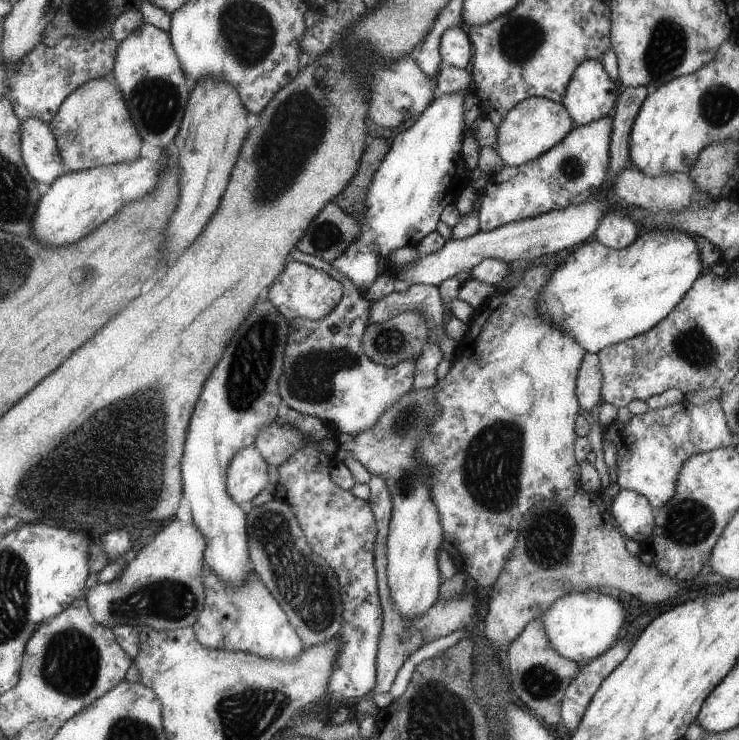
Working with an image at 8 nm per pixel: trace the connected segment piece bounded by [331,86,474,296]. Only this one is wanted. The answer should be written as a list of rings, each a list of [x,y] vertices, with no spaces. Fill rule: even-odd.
[[[470,86],[470,90],[466,89],[461,93],[436,96],[429,108],[416,118],[414,125],[394,138],[392,147],[385,154],[375,172],[367,190],[367,207],[364,218],[358,220],[361,223],[360,236],[341,257],[331,264],[339,270],[339,273],[350,278],[351,283],[357,286],[362,296],[365,296],[368,287],[380,274],[378,272],[380,258],[383,258],[386,264],[393,250],[405,246],[414,247],[414,244],[418,244],[424,236],[434,232],[444,207],[454,204],[457,196],[470,185],[471,172],[467,169],[463,158],[460,158],[462,138],[464,138],[464,124],[462,124],[464,122],[464,100],[469,92],[474,94],[473,86]]]

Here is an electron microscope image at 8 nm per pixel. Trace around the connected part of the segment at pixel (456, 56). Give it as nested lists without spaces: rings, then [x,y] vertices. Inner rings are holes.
[[[460,25],[448,28],[439,42],[439,51],[444,64],[468,69],[470,60],[473,60],[471,40]]]

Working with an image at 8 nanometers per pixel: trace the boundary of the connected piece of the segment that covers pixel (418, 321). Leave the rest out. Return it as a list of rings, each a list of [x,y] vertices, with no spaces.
[[[404,311],[387,321],[370,325],[362,337],[363,350],[368,358],[385,367],[400,365],[405,360],[417,360],[429,342],[429,332],[426,321],[420,314],[412,311]]]

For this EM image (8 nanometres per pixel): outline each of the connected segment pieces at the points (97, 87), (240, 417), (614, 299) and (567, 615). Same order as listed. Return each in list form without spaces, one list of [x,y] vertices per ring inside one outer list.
[[[111,77],[85,82],[65,98],[64,104],[48,124],[57,137],[67,172],[85,171],[102,165],[130,164],[140,157],[144,139],[133,121],[120,87]]]
[[[265,296],[258,300],[254,305],[253,312],[249,314],[249,317],[240,325],[240,328],[236,331],[234,338],[230,341],[227,347],[225,347],[221,359],[212,371],[212,374],[208,377],[208,380],[204,383],[203,391],[199,396],[195,409],[193,410],[192,420],[189,422],[188,436],[186,437],[185,457],[181,458],[181,478],[184,479],[184,489],[186,498],[188,498],[189,506],[193,516],[193,522],[197,525],[198,530],[205,535],[206,548],[204,552],[204,562],[206,565],[211,566],[212,572],[216,573],[221,579],[225,579],[227,583],[234,586],[244,585],[249,580],[250,576],[254,574],[251,556],[249,554],[249,537],[248,537],[248,516],[244,514],[242,508],[238,505],[238,502],[234,501],[234,498],[229,494],[226,480],[228,478],[228,468],[230,461],[233,460],[235,455],[247,446],[253,444],[258,434],[262,429],[265,429],[266,425],[269,425],[270,421],[277,418],[278,406],[280,406],[281,393],[279,390],[278,382],[284,368],[285,358],[285,346],[288,345],[288,334],[290,334],[288,319],[272,304],[269,300],[265,299]]]
[[[668,228],[646,232],[632,245],[620,250],[592,240],[574,249],[570,255],[565,253],[562,260],[564,264],[552,274],[552,280],[538,300],[540,314],[554,327],[572,335],[590,353],[599,353],[610,344],[637,337],[652,329],[673,312],[704,269],[698,242],[690,234]]]
[[[597,590],[571,592],[554,602],[540,620],[553,647],[566,658],[584,665],[616,644],[618,634],[626,624],[626,610],[612,595],[604,596]]]

